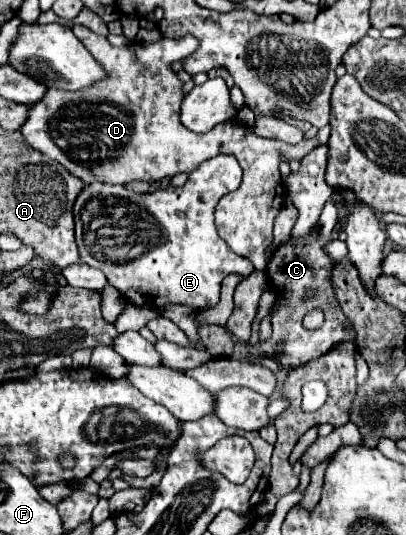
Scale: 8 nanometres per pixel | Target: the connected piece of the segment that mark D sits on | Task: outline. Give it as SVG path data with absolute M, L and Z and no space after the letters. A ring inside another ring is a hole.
M74 25L74 35L86 45L86 49L92 53L94 59L106 69L106 79L96 81L94 85L80 89L80 91L64 91L64 89L48 89L46 97L40 103L40 115L42 117L28 117L26 125L22 125L22 135L26 137L28 145L42 151L50 159L62 163L72 175L84 181L84 185L90 183L110 183L110 185L128 185L132 181L148 181L156 183L162 179L172 179L176 173L190 174L206 159L216 155L234 155L244 169L244 179L238 187L238 191L232 191L222 197L222 201L216 207L216 227L218 235L226 241L228 249L236 255L242 255L254 263L258 271L266 269L266 245L272 241L272 229L274 219L284 203L284 183L280 177L280 157L294 157L300 159L306 153L310 153L316 147L316 139L302 141L298 145L288 145L278 139L266 139L258 137L252 127L246 127L238 123L238 119L222 121L212 131L198 135L190 129L186 129L180 123L180 103L186 95L184 83L176 77L176 71L172 69L174 61L180 61L188 55L192 55L198 49L198 39L194 35L184 35L180 39L172 37L160 37L156 43L130 43L128 47L114 47L108 43L106 37L100 37L86 29L84 25ZM58 109L74 109L74 117L58 117ZM40 125L46 125L56 131L44 131L40 133Z

